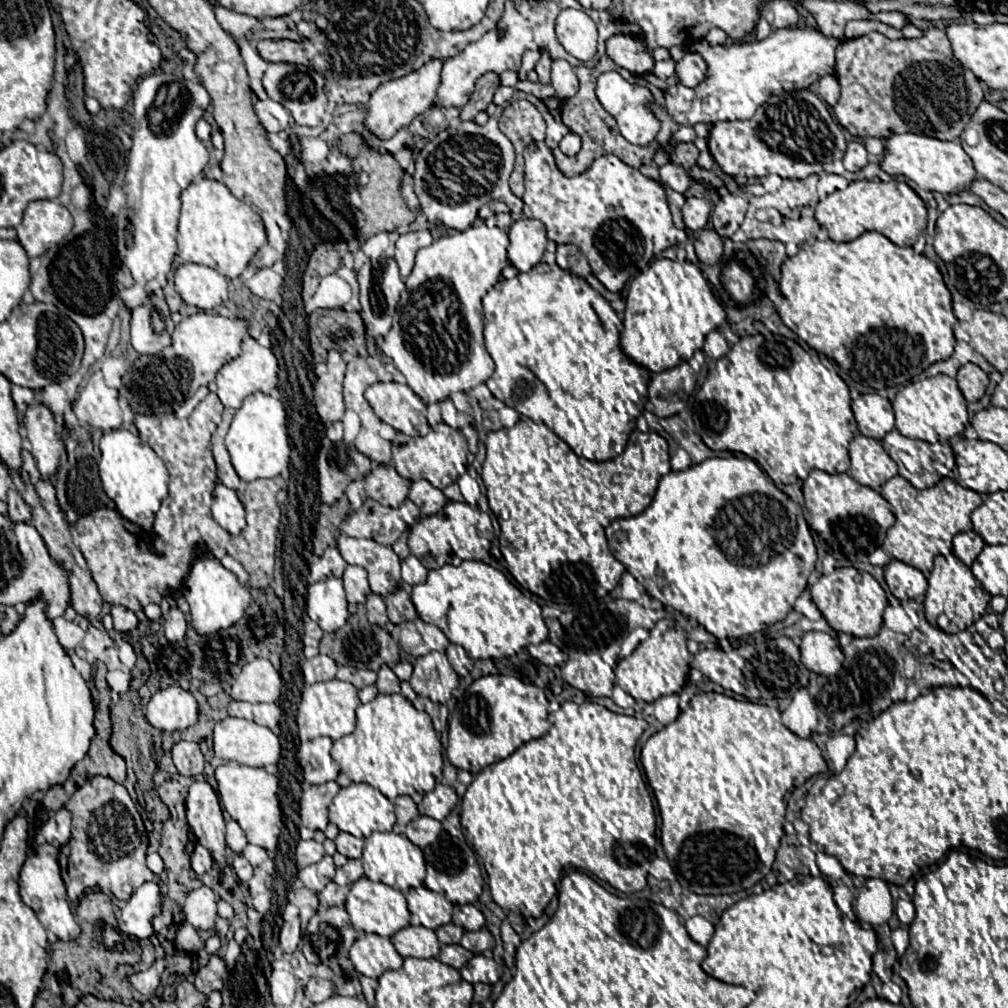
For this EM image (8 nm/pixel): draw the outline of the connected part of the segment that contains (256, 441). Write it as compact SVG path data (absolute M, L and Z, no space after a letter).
M263 392L247 396L231 422L225 446L231 454L231 464L235 472L245 482L257 478L273 478L285 472L289 468L289 438L287 438L287 418L281 400Z

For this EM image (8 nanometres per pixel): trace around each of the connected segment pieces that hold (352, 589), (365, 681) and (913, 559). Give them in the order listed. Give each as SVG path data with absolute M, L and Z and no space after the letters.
M347 566L345 574L343 574L343 584L345 584L345 592L347 592L349 602L363 604L367 600L367 596L371 594L369 576L367 576L367 572L363 568Z
M341 666L339 672L337 672L337 678L353 684L355 688L363 688L363 686L375 684L377 674L375 674L375 672L369 672L369 670L355 670L355 668L345 668L345 666Z
M895 476L883 484L881 496L891 504L891 510L897 518L895 524L887 530L883 550L895 560L919 568L925 576L931 574L937 554L951 554L953 536L973 528L971 512L983 502L977 492L963 488L951 478L941 480L933 488L917 490L905 478Z

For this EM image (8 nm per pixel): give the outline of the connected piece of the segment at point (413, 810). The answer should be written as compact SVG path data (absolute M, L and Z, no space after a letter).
M399 796L393 804L395 804L395 814L397 814L399 826L407 826L411 820L415 820L419 816L417 806L409 796Z

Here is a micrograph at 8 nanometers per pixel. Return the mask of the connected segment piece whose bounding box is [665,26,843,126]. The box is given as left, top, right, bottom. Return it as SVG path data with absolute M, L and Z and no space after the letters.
M783 28L771 32L765 40L743 42L733 46L709 46L699 40L695 50L707 62L707 78L697 88L685 88L675 84L665 92L667 112L679 124L697 122L719 122L719 120L749 120L759 106L763 106L771 96L809 88L819 78L835 74L835 50L841 38L825 36L819 28Z

